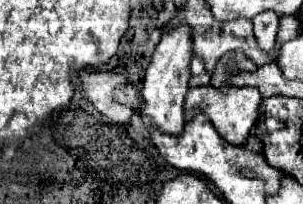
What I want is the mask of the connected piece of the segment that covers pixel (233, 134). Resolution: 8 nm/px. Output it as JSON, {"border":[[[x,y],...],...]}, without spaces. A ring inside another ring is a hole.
{"border":[[[202,86],[202,88],[190,88],[188,96],[186,96],[186,104],[184,104],[184,114],[186,120],[192,114],[206,114],[210,116],[212,124],[218,128],[218,134],[224,136],[230,144],[240,146],[244,144],[244,140],[250,134],[250,128],[256,124],[258,120],[258,106],[262,102],[262,96],[256,88],[214,88],[214,86]],[[200,104],[206,106],[206,110],[198,110]]]}

